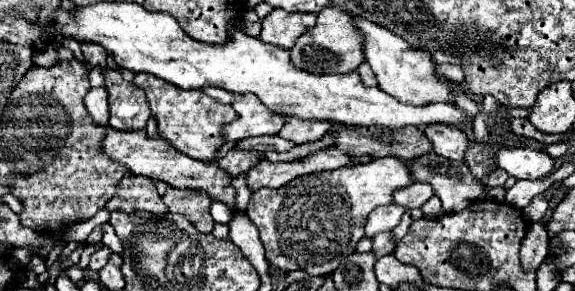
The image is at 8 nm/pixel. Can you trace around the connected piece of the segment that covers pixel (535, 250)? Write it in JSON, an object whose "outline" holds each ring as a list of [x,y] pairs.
{"outline":[[[530,224],[528,228],[528,234],[522,242],[522,248],[520,248],[520,262],[522,262],[522,270],[524,272],[530,272],[530,270],[536,270],[544,258],[548,254],[548,234],[546,234],[546,228],[542,224]]]}

